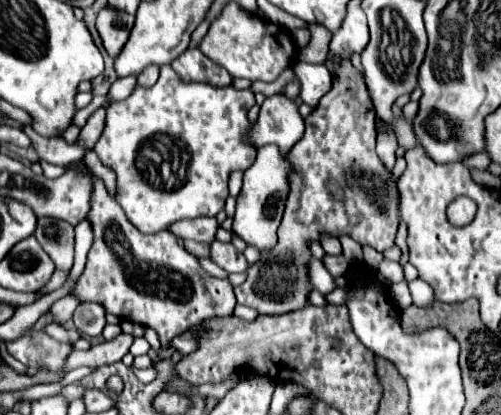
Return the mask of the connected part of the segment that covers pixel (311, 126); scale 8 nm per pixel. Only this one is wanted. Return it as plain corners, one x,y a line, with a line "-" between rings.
328,53
324,65
332,75
332,87
320,99
316,109
304,119
304,137
288,153
292,165
292,171
288,173
290,193
286,199
286,213
278,229
278,245
274,247
274,251
270,251
270,255
262,255
266,257
266,269
272,271
272,277
278,277
278,315
306,307
306,295
310,289
308,261
312,257
308,241
320,239
320,233
346,233
360,245
370,245
382,253
384,249
394,247
396,231
400,225
400,193
396,189
396,179
392,179
392,173
376,155
376,111
370,101
364,77
346,57
340,63
336,63
334,55

